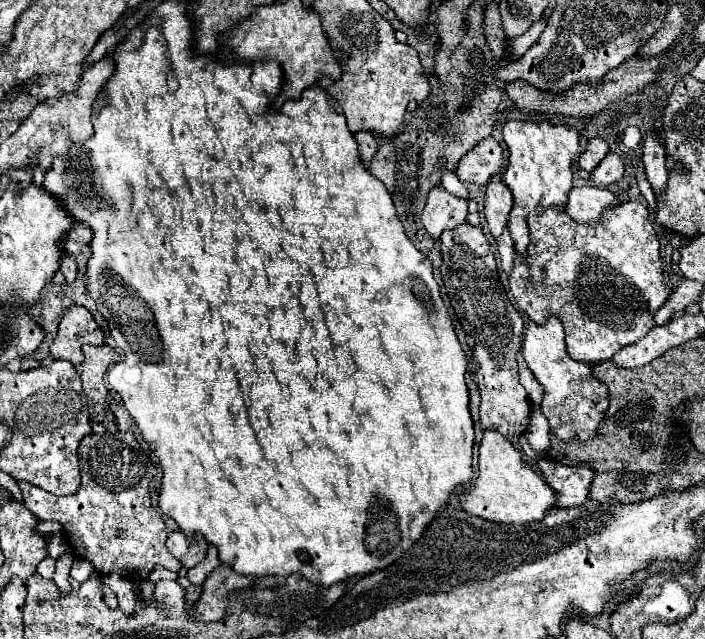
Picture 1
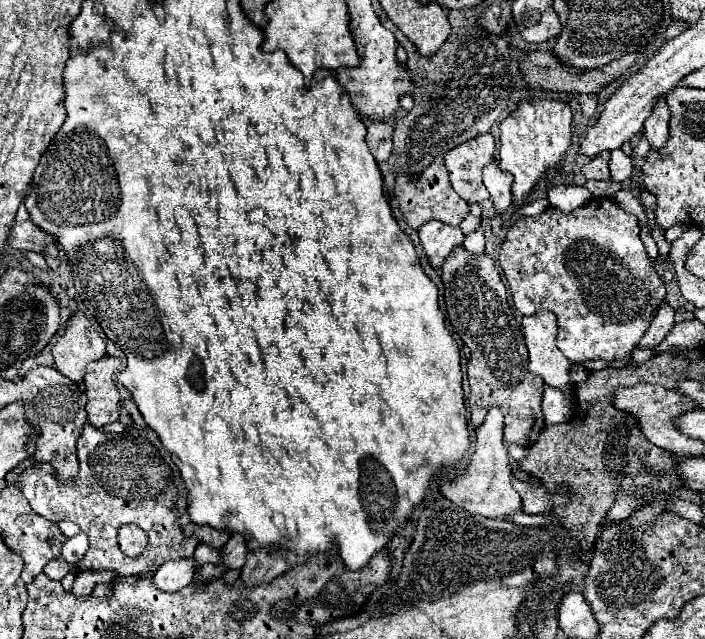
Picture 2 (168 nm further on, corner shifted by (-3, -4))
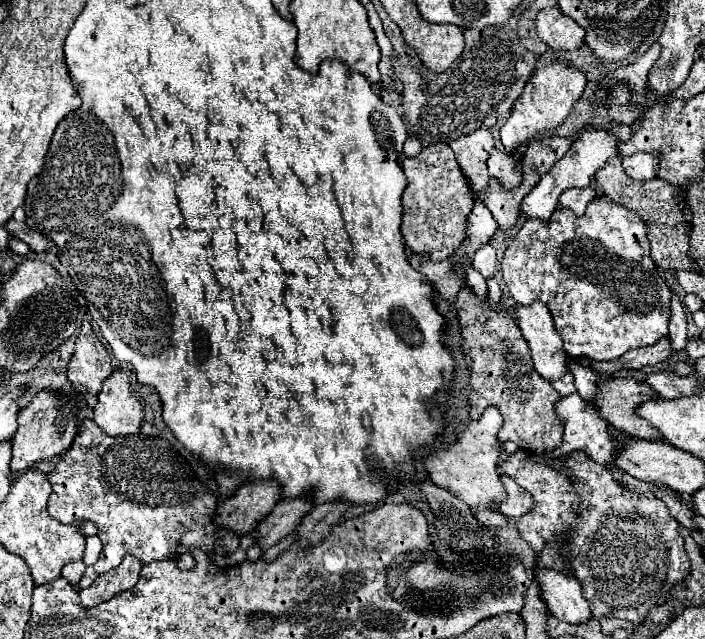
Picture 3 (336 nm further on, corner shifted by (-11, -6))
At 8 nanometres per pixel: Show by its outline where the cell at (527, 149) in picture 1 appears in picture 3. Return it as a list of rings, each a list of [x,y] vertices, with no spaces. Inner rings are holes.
[[[554,62],[546,68],[540,68],[524,86],[522,96],[516,100],[510,118],[506,120],[506,124],[500,130],[500,140],[506,148],[506,152],[518,154],[526,148],[528,140],[534,140],[534,138],[548,134],[554,128],[562,126],[564,120],[568,118],[574,102],[582,96],[584,86],[586,86],[586,76],[580,70],[570,68],[564,62]]]

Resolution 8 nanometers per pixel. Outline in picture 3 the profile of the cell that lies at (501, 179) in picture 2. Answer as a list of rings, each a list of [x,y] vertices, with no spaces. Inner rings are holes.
[[[494,148],[488,158],[490,178],[498,180],[498,184],[502,188],[518,188],[520,180],[522,180],[522,170],[516,168],[518,160],[520,160],[520,156],[510,156],[508,152]]]

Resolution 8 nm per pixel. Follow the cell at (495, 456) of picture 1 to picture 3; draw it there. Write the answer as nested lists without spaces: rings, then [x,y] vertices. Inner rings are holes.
[[[486,408],[484,414],[478,420],[472,420],[468,426],[464,426],[462,434],[454,444],[448,444],[446,448],[440,448],[426,460],[426,470],[430,474],[430,480],[466,502],[470,508],[490,508],[496,506],[500,500],[504,500],[506,492],[498,474],[498,458],[502,444],[498,442],[498,428],[502,424],[502,416],[498,408]]]

